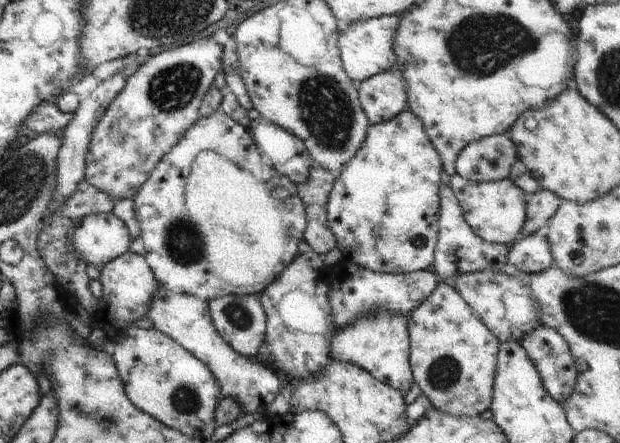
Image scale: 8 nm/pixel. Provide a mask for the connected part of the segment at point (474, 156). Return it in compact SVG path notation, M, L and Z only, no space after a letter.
M493 135L468 144L456 158L456 173L470 181L493 182L507 179L512 164L518 160L514 142L507 136Z

